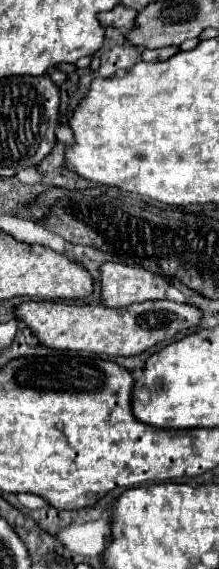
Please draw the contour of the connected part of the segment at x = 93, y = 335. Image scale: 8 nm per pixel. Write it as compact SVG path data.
M168 299L134 303L130 307L102 307L102 305L66 305L58 301L28 301L16 309L20 321L24 321L42 345L50 349L72 349L106 355L140 355L150 347L170 339L190 327L196 327L202 319L202 311L188 303L174 303Z

